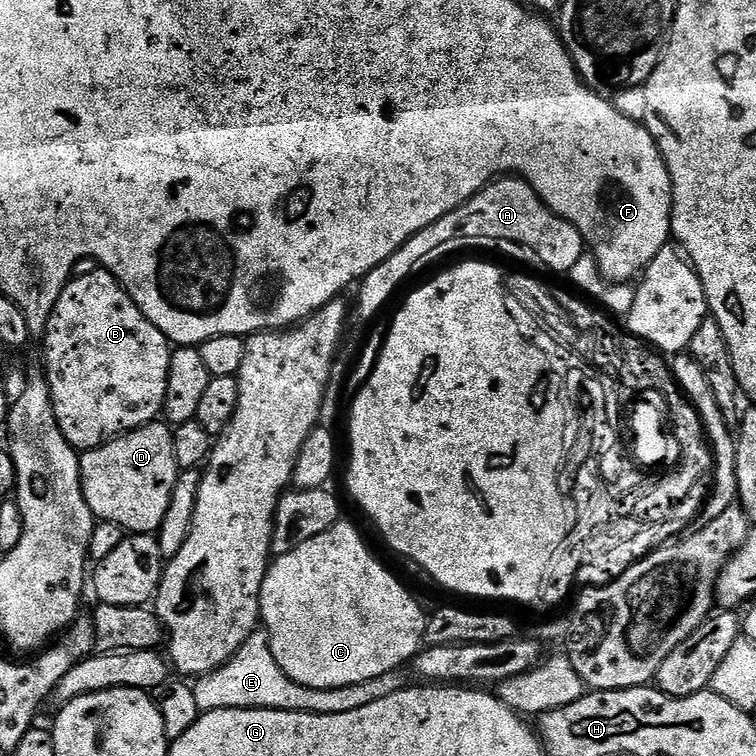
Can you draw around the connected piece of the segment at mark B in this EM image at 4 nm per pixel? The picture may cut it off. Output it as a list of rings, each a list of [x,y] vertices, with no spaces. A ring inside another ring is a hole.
[[[95,270],[96,272],[84,272],[73,275],[60,291],[58,302],[52,307],[52,315],[48,318],[48,330],[42,337],[44,343],[44,360],[42,367],[48,377],[48,390],[52,395],[52,409],[56,415],[58,426],[62,430],[64,437],[72,443],[72,447],[77,450],[87,450],[102,444],[113,436],[123,436],[125,432],[132,432],[135,428],[140,428],[143,424],[151,424],[163,413],[164,399],[166,398],[166,382],[170,374],[170,358],[172,357],[173,345],[138,310],[138,306],[130,298],[130,294],[115,280],[111,272]]]

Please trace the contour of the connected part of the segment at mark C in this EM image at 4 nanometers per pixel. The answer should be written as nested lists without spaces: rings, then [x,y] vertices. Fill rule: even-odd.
[[[347,522],[336,524],[326,534],[302,542],[290,554],[269,563],[260,591],[260,618],[278,666],[294,682],[311,688],[354,686],[354,682],[370,682],[370,678],[403,669],[425,643],[426,612],[372,557],[359,530]]]

